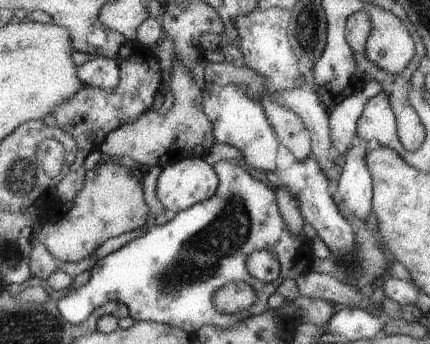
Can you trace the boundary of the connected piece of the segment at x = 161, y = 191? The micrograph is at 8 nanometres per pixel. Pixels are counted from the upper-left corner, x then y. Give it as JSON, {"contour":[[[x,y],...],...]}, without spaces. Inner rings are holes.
{"contour":[[[186,157],[174,160],[171,164],[162,168],[156,183],[156,196],[165,209],[179,213],[197,202],[215,196],[219,183],[220,178],[214,166],[205,162],[203,157]]]}

